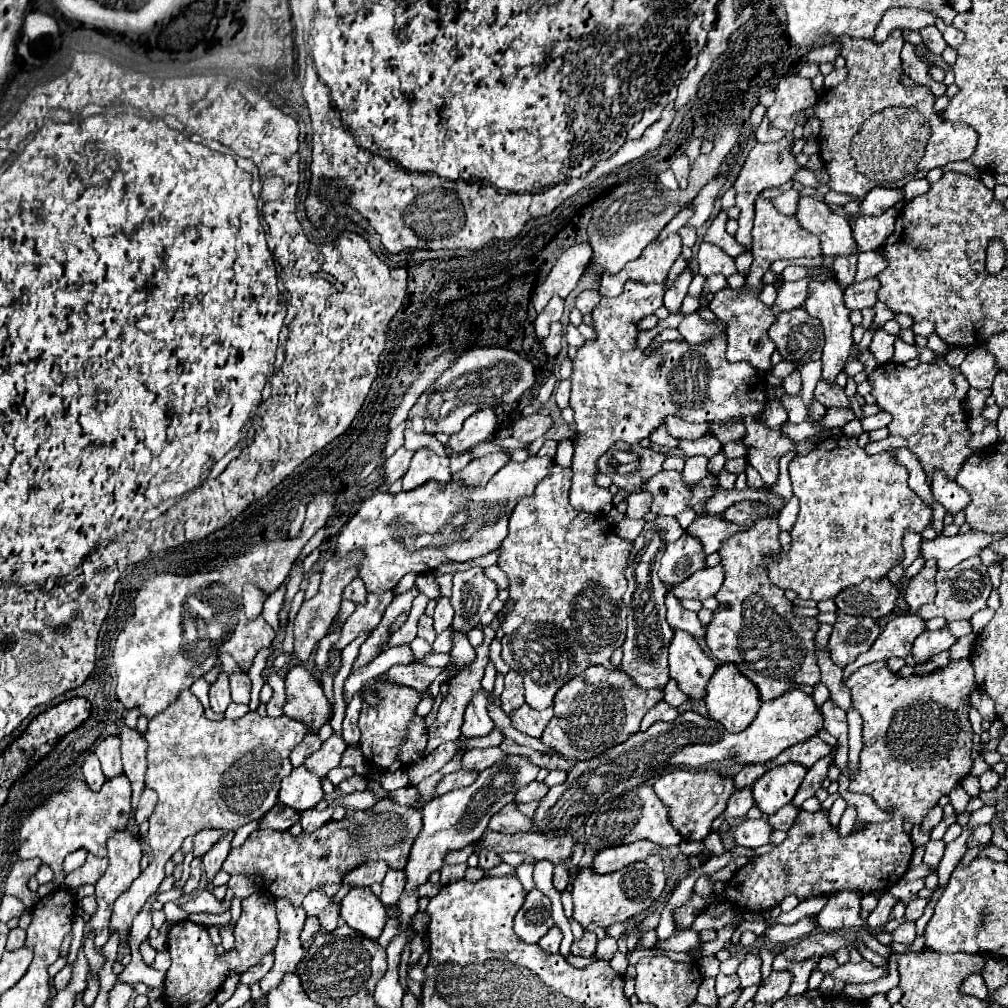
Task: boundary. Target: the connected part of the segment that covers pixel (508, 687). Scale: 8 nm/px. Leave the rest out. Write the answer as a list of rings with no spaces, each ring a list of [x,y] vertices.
[[[513,670],[507,672],[505,690],[501,694],[501,700],[503,700],[503,712],[507,712],[507,714],[511,714],[521,704],[525,704],[525,698],[523,698],[523,676],[519,676]]]

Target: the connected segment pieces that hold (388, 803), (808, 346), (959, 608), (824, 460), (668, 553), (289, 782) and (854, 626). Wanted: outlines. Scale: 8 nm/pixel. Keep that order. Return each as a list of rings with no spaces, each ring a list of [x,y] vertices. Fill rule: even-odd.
[[[385,800],[385,812],[375,812],[375,810],[365,810],[365,812],[355,812],[347,810],[347,818],[341,822],[329,822],[323,824],[315,832],[301,832],[299,836],[293,836],[289,830],[255,830],[247,842],[241,848],[235,848],[229,852],[227,860],[223,862],[223,870],[227,874],[253,874],[261,872],[265,876],[265,888],[275,896],[275,898],[287,898],[293,906],[301,906],[303,898],[311,890],[321,890],[327,896],[337,894],[341,888],[341,878],[345,872],[357,868],[359,864],[367,860],[385,860],[389,868],[403,870],[407,864],[407,852],[411,850],[411,844],[415,842],[417,834],[421,832],[421,812],[411,808],[411,806],[401,806],[395,800]],[[355,818],[369,818],[365,824],[357,824]]]
[[[805,308],[777,314],[777,322],[769,330],[769,338],[773,340],[783,360],[791,362],[793,366],[803,366],[821,358],[823,328],[819,320],[807,314]],[[799,320],[805,326],[797,326]]]
[[[969,558],[965,562],[961,562],[959,566],[955,566],[953,570],[939,570],[937,572],[937,596],[933,604],[927,604],[919,610],[919,614],[923,618],[935,618],[935,616],[943,616],[947,622],[953,620],[969,620],[975,612],[987,608],[987,598],[991,592],[991,580],[987,574],[987,568],[981,564],[981,558]]]
[[[829,436],[821,440],[809,454],[795,456],[789,462],[789,476],[793,484],[793,494],[801,502],[799,518],[791,530],[793,546],[789,554],[779,554],[779,560],[767,562],[767,572],[773,584],[779,588],[795,590],[799,598],[809,600],[829,600],[841,590],[853,584],[861,584],[865,578],[877,580],[885,578],[891,568],[903,562],[903,536],[911,532],[923,532],[933,524],[933,510],[923,502],[907,484],[907,468],[895,460],[895,450],[885,450],[881,454],[867,454],[857,446],[853,436]]]
[[[683,532],[683,536],[677,542],[667,544],[663,558],[661,558],[661,568],[659,568],[659,578],[667,586],[681,584],[687,580],[691,574],[697,570],[703,570],[705,564],[705,552],[699,540],[691,536],[689,532]]]
[[[305,766],[293,768],[293,772],[281,780],[281,790],[279,790],[279,802],[303,812],[311,810],[317,806],[319,800],[323,800],[323,788],[319,776],[309,772]]]
[[[841,614],[833,624],[833,634],[828,642],[832,661],[839,668],[845,668],[845,664],[871,648],[879,632],[879,624],[873,618],[855,618]]]

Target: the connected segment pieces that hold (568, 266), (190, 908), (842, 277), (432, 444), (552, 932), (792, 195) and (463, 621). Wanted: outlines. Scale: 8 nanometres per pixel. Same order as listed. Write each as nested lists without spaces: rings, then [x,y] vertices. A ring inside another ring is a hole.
[[[587,242],[575,244],[575,246],[567,248],[561,254],[561,258],[557,260],[557,264],[549,272],[547,280],[535,290],[533,306],[535,306],[537,314],[545,308],[545,304],[549,302],[549,298],[553,294],[557,294],[561,298],[569,296],[569,292],[577,286],[579,278],[583,276],[589,260],[591,260],[591,246]]]
[[[205,889],[198,897],[187,901],[180,905],[187,914],[193,913],[213,913],[221,914],[229,910],[231,900],[227,902],[219,902],[208,889]]]
[[[839,256],[833,260],[835,280],[841,288],[849,288],[855,284],[855,272],[857,272],[857,258],[855,256]]]
[[[406,429],[404,433],[404,447],[416,451],[422,447],[428,447],[439,456],[447,456],[447,449],[435,436],[416,433],[412,429]]]
[[[553,926],[553,928],[549,928],[549,932],[539,940],[539,946],[541,946],[543,950],[547,950],[547,952],[559,952],[561,940],[563,940],[563,934],[561,934],[559,926]]]
[[[791,188],[789,192],[785,192],[785,194],[777,196],[777,198],[773,198],[771,202],[777,206],[779,212],[793,216],[793,214],[795,214],[795,208],[797,208],[797,204],[799,204],[799,192],[795,192],[795,190]]]
[[[473,566],[453,574],[451,606],[455,610],[453,628],[471,630],[479,626],[481,614],[489,608],[491,600],[497,598],[497,584],[485,576],[485,568]]]

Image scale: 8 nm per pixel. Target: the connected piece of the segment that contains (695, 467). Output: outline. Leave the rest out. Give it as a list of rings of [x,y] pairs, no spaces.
[[[693,456],[687,458],[685,470],[683,470],[683,480],[685,484],[697,484],[699,480],[703,480],[703,476],[707,476],[707,458],[705,456]]]

